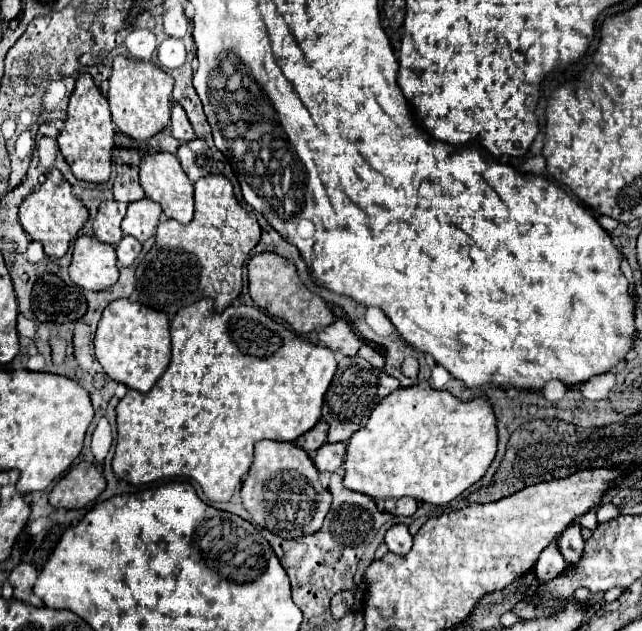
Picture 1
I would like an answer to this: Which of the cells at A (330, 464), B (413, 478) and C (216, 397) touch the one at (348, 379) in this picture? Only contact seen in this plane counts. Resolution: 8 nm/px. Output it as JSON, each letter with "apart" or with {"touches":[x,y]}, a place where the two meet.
{"A":{"touches":[335,442]},"B":{"touches":[371,412]},"C":{"touches":[328,387]}}

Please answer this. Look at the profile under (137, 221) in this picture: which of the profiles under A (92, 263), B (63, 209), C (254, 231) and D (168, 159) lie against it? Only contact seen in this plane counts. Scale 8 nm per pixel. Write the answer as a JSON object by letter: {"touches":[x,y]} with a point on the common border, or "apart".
{"A":"apart","B":"apart","C":{"touches":[157,226]},"D":{"touches":[157,203]}}

